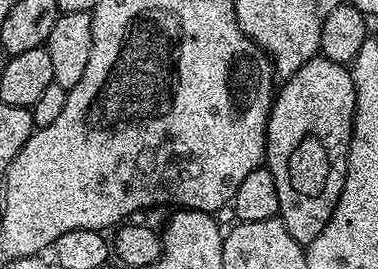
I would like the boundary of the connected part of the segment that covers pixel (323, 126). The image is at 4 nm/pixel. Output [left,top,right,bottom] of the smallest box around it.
[266,56,356,244]

